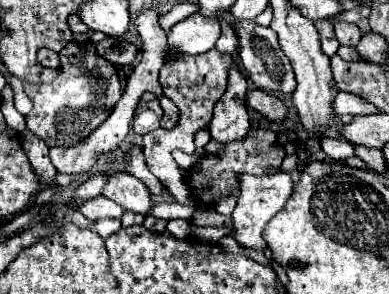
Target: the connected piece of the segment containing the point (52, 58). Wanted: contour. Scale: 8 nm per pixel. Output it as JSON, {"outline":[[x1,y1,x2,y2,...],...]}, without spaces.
{"outline":[[38,50,38,58,40,58,42,66,46,66,46,68,58,66,58,54,54,50]]}

